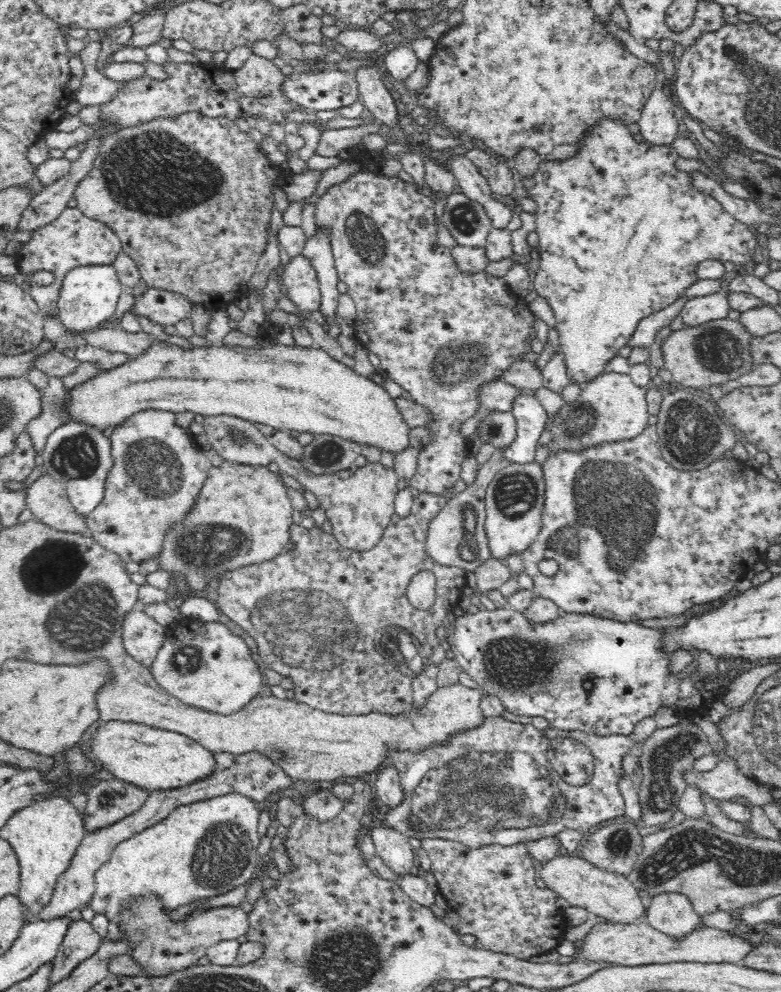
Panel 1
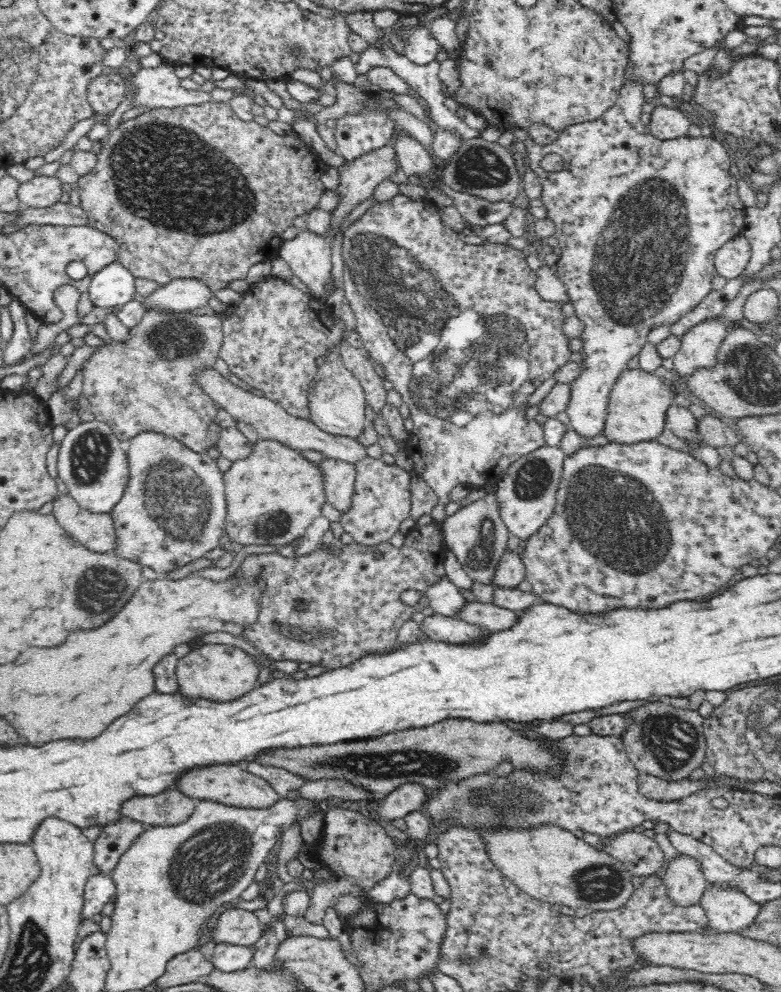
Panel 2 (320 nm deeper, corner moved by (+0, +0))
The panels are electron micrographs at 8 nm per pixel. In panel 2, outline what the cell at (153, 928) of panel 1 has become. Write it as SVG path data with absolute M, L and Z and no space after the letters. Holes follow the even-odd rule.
M227 908L220 913L209 940L249 947L263 935L263 928L252 911Z

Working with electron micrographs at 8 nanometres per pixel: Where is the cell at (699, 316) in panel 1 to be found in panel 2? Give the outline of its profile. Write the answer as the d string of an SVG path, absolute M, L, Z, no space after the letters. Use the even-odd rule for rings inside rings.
M708 319L681 336L680 350L672 357L678 381L682 383L696 369L713 369L717 365L717 352L728 329L722 321Z

